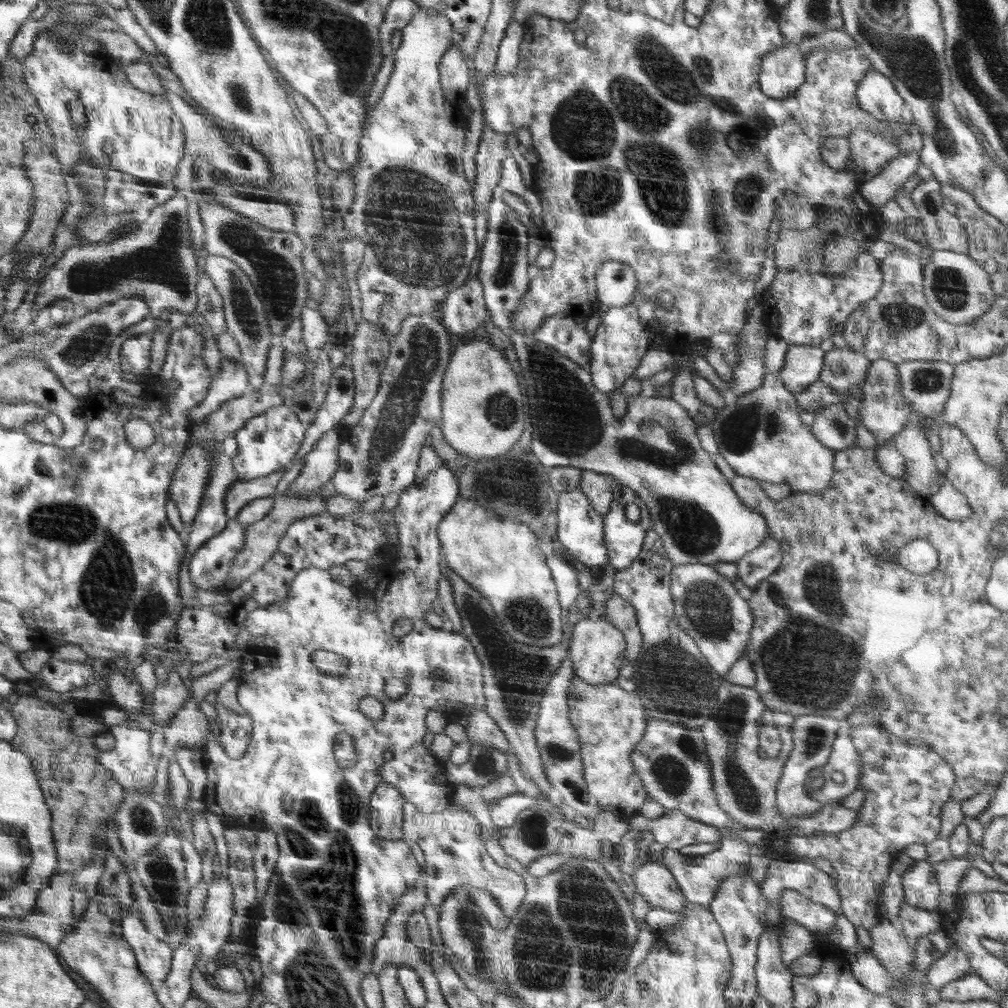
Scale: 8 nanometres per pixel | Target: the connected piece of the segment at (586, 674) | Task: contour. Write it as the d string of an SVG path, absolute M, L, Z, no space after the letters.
M586 616L577 620L568 633L570 643L567 656L572 661L575 676L593 685L605 685L617 679L620 669L625 665L625 638L608 619Z

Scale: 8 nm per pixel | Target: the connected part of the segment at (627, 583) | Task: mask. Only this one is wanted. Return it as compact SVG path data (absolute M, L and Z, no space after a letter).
M652 529L648 530L646 536L643 540L643 547L640 551L640 554L636 557L636 560L624 570L616 571L615 575L613 576L613 591L618 596L625 598L626 600L630 601L630 604L634 607L634 610L637 614L637 621L639 624L639 629L642 633L642 646L640 649L640 654L638 658L633 663L634 665L634 682L636 683L636 694L640 697L642 701L642 705L644 706L644 710L646 715L651 719L658 719L658 720L666 720L668 722L674 722L676 724L682 724L682 726L686 728L698 728L702 727L709 718L709 713L712 711L713 707L715 706L715 700L719 686L723 683L724 677L721 677L711 666L710 663L704 658L704 655L698 650L697 644L693 638L690 638L677 624L677 621L674 620L674 603L672 602L672 595L670 594L670 579L671 579L671 572L673 571L673 566L670 562L669 556L665 551L663 540L654 532Z

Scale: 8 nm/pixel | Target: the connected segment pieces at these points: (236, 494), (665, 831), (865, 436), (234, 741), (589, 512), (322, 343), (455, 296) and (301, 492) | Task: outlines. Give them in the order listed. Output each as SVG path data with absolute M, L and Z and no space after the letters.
M297 457L294 458L290 465L282 467L276 472L271 472L269 475L262 475L254 480L233 482L230 488L227 488L224 497L228 520L234 519L238 515L238 512L251 500L272 496L285 470L289 469L296 461L299 461Z
M666 809L662 816L644 822L658 843L678 851L680 846L704 843L707 847L720 846L719 829L715 826L691 819L678 809Z
M840 405L825 406L813 413L814 424L810 426L811 433L833 451L848 448L880 447L877 438L864 425L847 415Z
M218 701L214 702L214 707L220 719L221 734L219 738L222 740L224 753L232 759L242 758L251 740L252 720L247 715L228 712L226 706L218 704Z
M580 490L560 493L558 498L557 538L560 548L565 548L572 554L580 566L599 568L609 562L603 533L603 516L592 508L590 499Z
M304 307L299 319L302 324L302 340L308 350L316 352L327 345L332 345L337 335L331 335L328 320L322 319L321 313Z
M469 279L463 285L448 294L442 308L443 325L452 336L468 334L488 320L481 281Z
M339 428L328 430L302 463L299 475L287 492L293 496L309 496L319 490L335 475L338 468Z

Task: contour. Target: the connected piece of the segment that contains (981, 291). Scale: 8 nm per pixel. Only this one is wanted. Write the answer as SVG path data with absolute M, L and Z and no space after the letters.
M934 250L928 264L923 268L923 275L926 303L942 320L950 324L972 324L990 311L996 301L990 276L980 263L976 263L967 254Z

